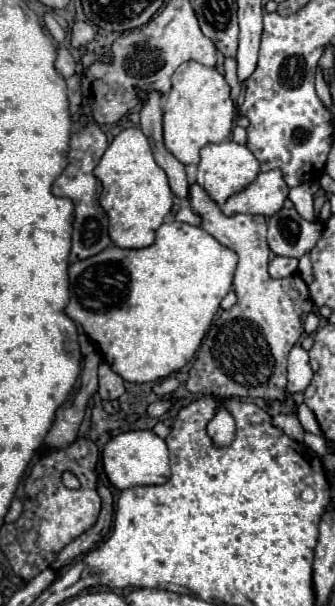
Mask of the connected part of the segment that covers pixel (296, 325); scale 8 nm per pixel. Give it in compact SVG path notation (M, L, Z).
M200 185L190 187L190 205L202 217L202 229L238 255L232 281L238 301L232 309L222 311L208 329L190 369L186 389L218 399L266 397L282 401L286 397L288 353L302 335L302 317L314 309L308 287L300 277L272 279L268 275L270 247L266 243L266 217L224 217Z

